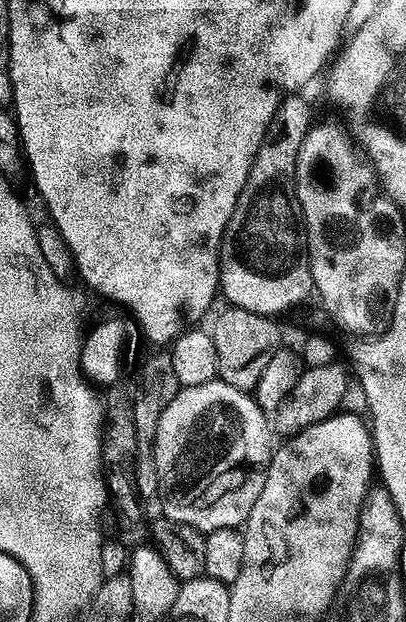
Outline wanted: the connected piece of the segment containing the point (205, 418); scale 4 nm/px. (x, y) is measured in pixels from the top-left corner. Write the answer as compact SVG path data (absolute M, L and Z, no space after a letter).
M219 377L206 385L181 387L166 409L162 409L156 422L156 438L150 443L163 518L185 523L201 533L243 528L250 509L254 509L254 501L258 501L258 493L262 493L262 485L266 485L272 464L274 442L268 419L249 392L234 389L234 385L226 385Z

